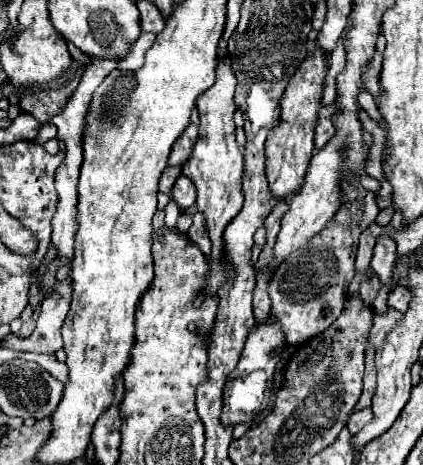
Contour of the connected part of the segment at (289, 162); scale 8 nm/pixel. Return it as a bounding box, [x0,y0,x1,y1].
[266,49,328,199]

